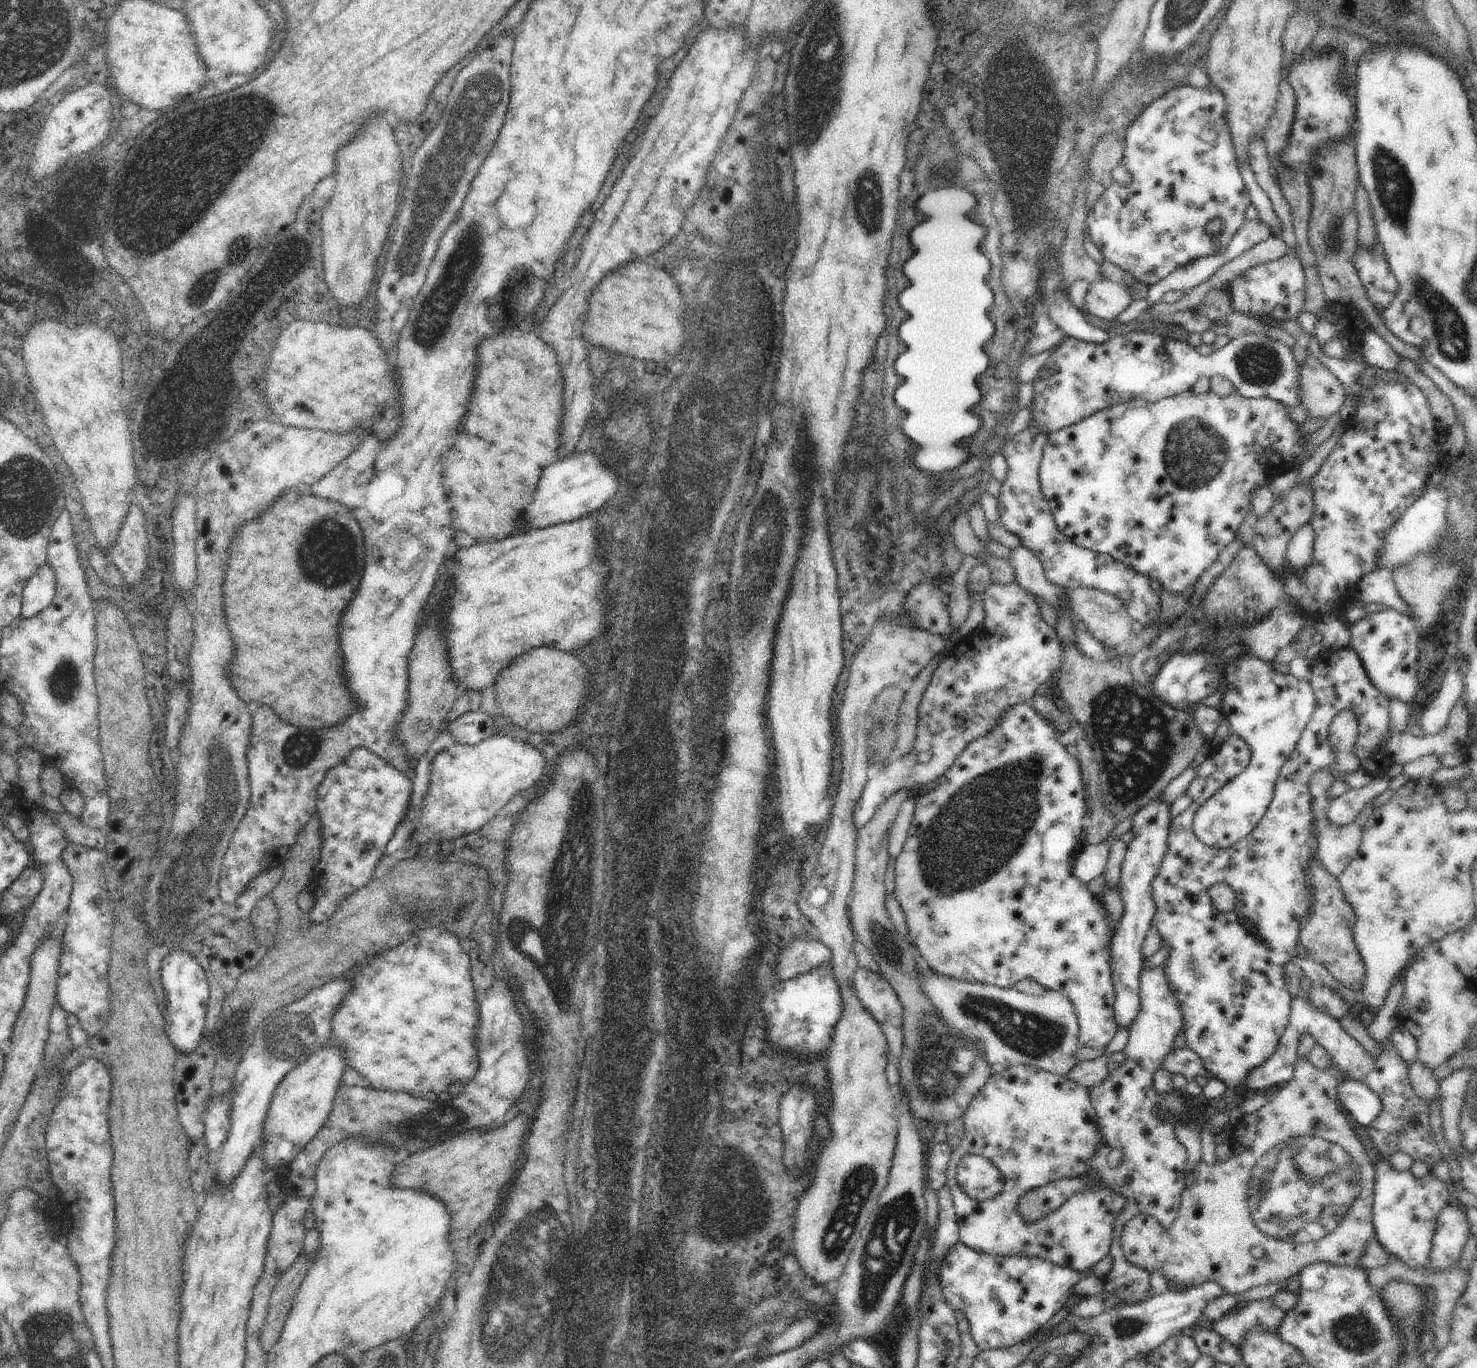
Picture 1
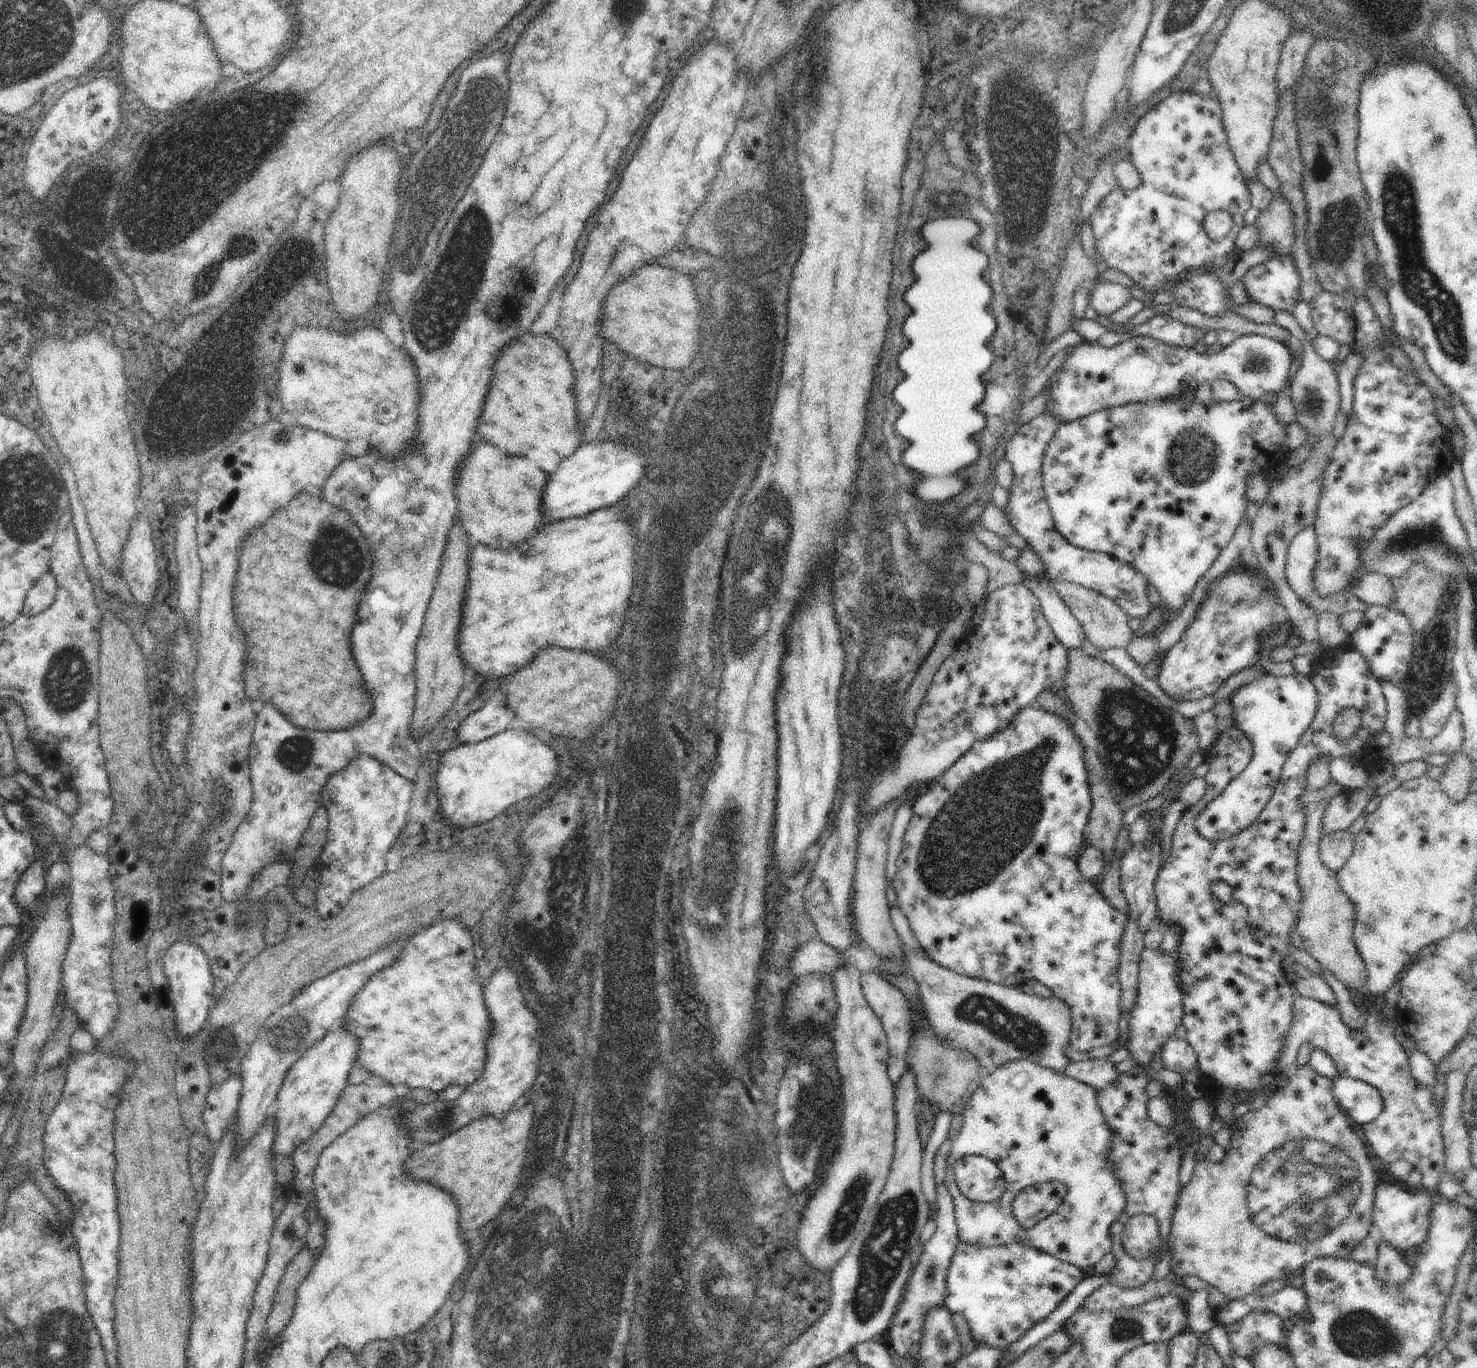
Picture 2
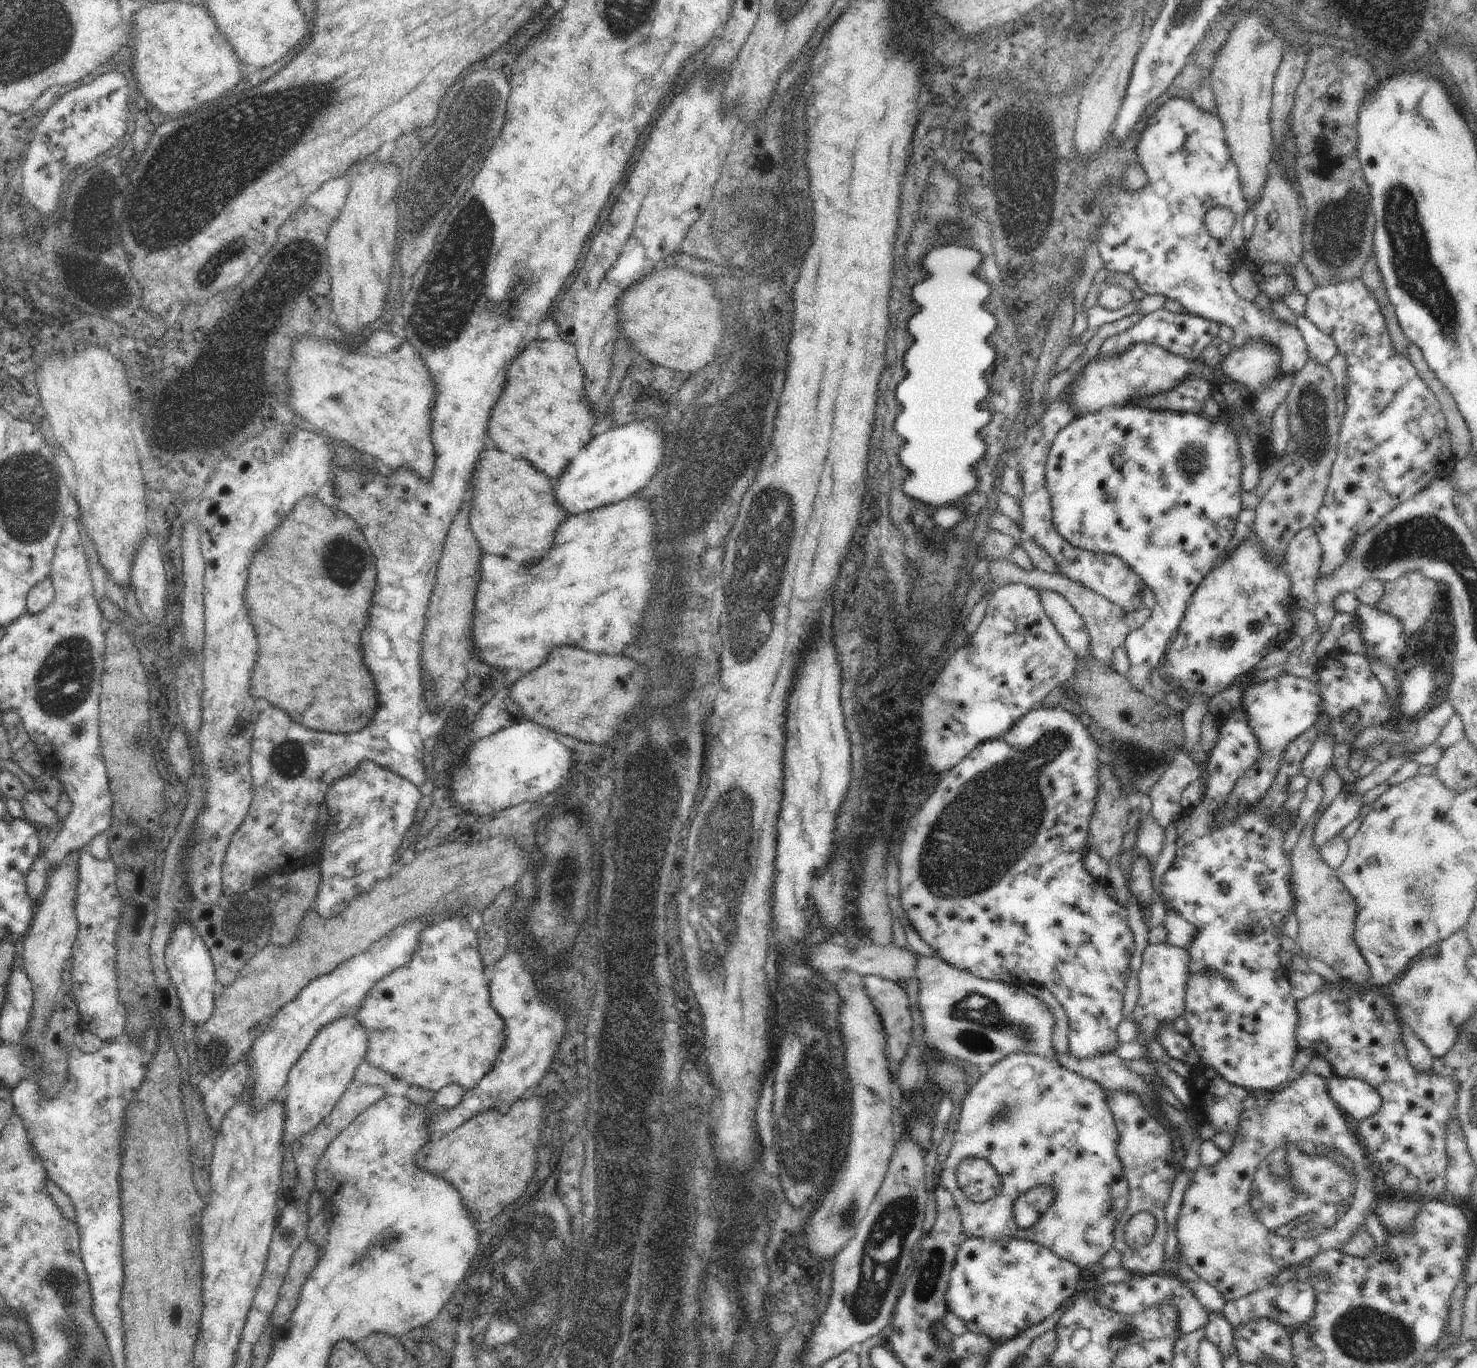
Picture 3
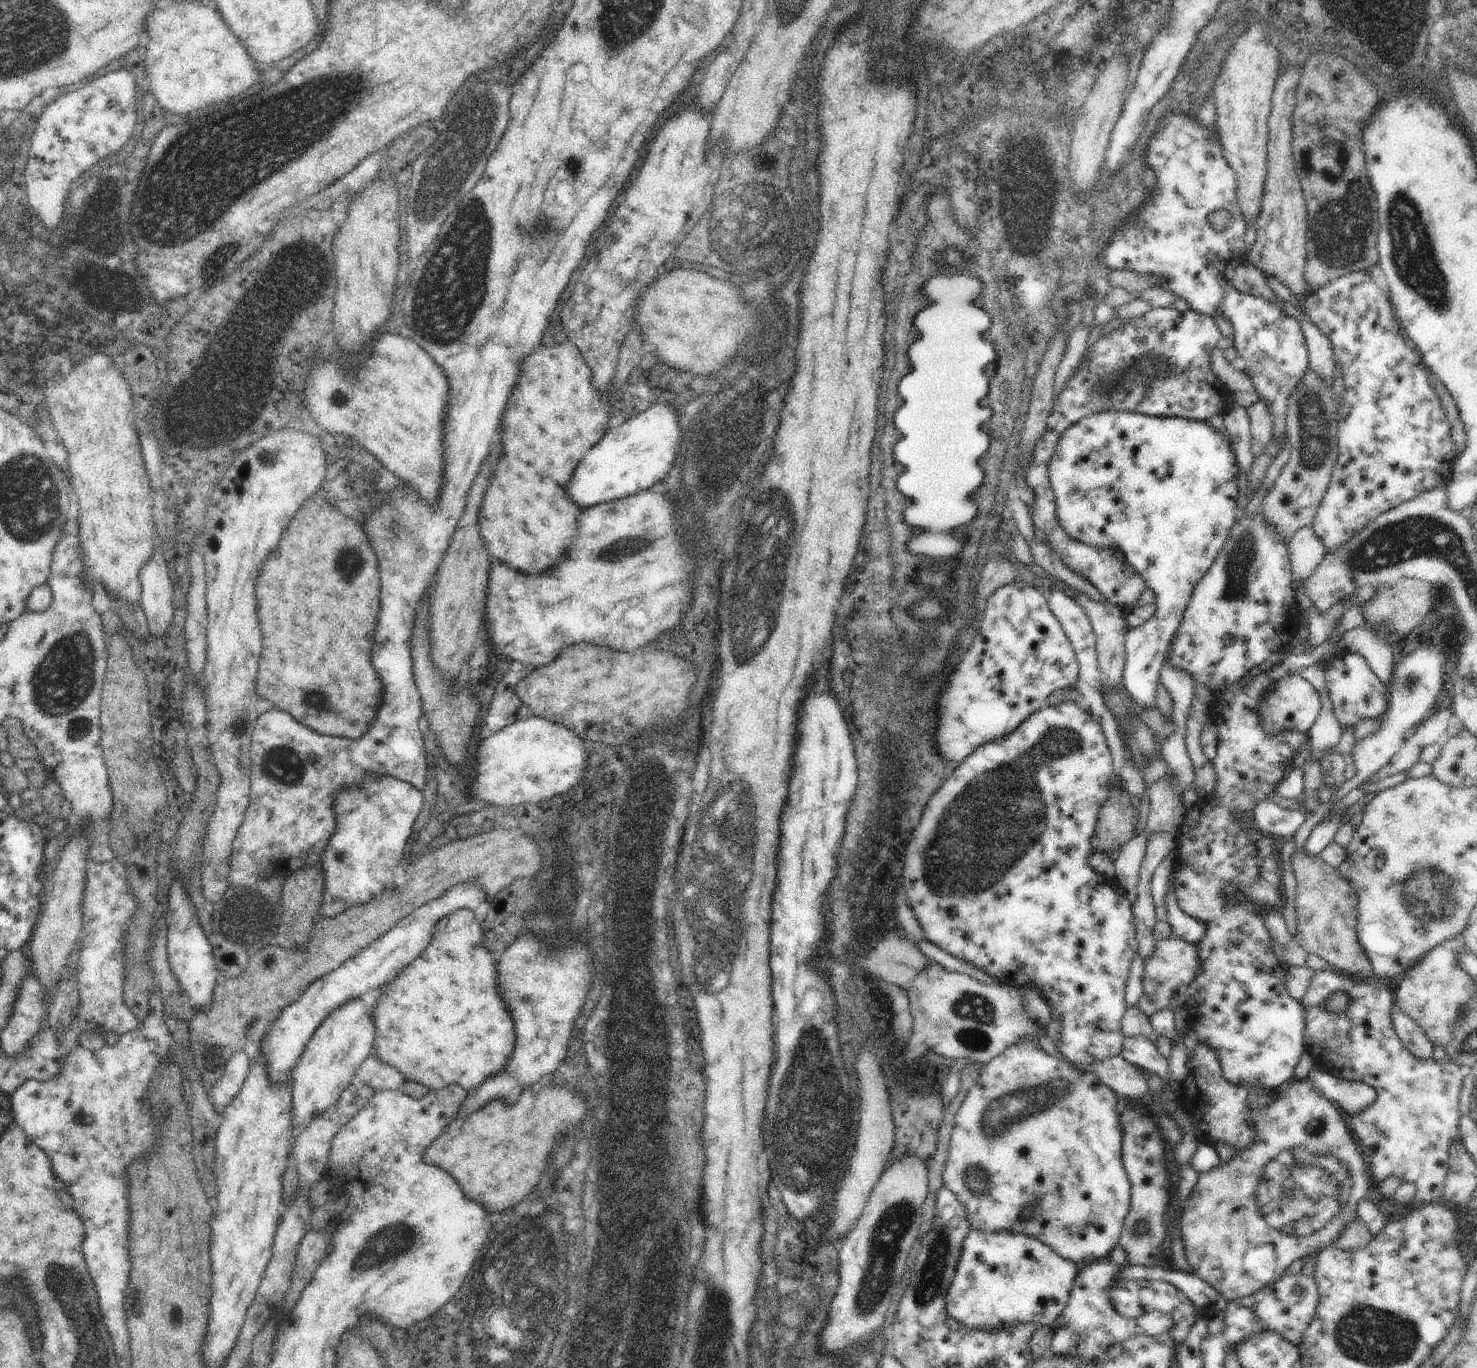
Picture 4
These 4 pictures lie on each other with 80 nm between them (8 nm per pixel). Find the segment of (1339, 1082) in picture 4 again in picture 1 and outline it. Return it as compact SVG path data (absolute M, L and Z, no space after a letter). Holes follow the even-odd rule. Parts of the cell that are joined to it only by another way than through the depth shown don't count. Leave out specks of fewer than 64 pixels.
M1344 1080L1338 1086L1337 1092L1342 1109L1362 1126L1368 1127L1368 1124L1372 1124L1382 1110L1380 1096L1362 1082Z

